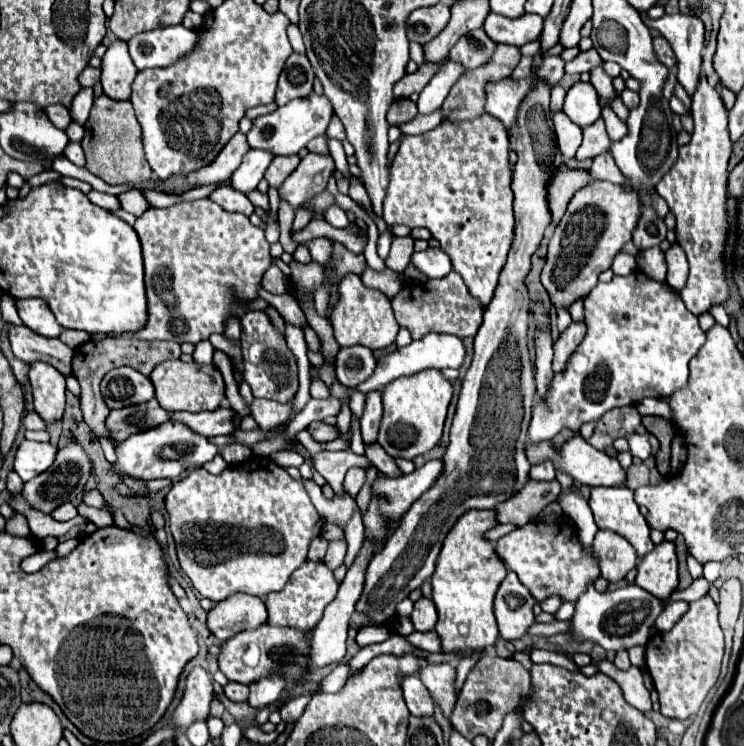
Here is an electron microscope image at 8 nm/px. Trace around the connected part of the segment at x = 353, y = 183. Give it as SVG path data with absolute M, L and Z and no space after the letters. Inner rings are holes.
M352 177L350 179L350 188L348 195L357 203L360 203L363 205L366 209L369 211L372 211L372 204L370 203L370 198L368 197L368 194L366 193L366 190L364 189L364 186L361 184L361 182L357 181L358 179L355 179L356 177Z

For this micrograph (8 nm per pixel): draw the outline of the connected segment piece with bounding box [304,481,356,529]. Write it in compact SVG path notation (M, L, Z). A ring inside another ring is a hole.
M304 481L306 489L308 489L308 495L316 507L316 511L320 513L322 519L326 519L328 523L338 523L342 529L346 527L348 519L352 517L354 513L354 507L356 507L356 501L344 493L344 497L334 497L332 501L328 501L324 495L322 495L322 489L314 483L314 481Z

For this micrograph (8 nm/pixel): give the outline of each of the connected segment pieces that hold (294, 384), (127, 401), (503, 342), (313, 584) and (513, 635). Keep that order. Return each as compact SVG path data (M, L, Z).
M248 311L248 321L242 319L242 355L244 355L244 381L250 383L252 395L262 399L274 399L278 403L288 403L296 397L298 391L298 367L296 357L288 349L284 333L278 331L268 313L264 311Z
M132 367L112 369L102 379L102 395L110 409L122 409L136 403L146 403L154 397L154 385L150 377L138 373Z
M538 85L532 91L532 95L524 99L518 121L516 121L516 131L512 131L510 135L510 147L518 153L518 163L514 165L514 187L512 187L514 215L516 215L514 241L508 253L508 261L504 269L500 271L494 297L486 307L484 323L474 339L474 359L462 383L460 401L458 401L456 415L450 429L450 443L442 457L444 471L434 481L434 485L418 501L414 501L414 505L404 513L396 531L392 533L390 539L386 539L382 551L372 557L366 571L366 585L364 585L360 601L356 603L356 611L368 613L378 623L392 619L396 613L396 603L406 599L410 591L418 589L428 577L432 577L436 557L442 549L442 541L448 535L448 531L454 527L454 523L464 515L464 511L494 509L496 503L502 503L504 499L508 499L530 479L528 477L530 463L526 459L526 445L528 445L528 425L532 419L532 401L536 395L536 385L534 385L534 365L528 353L528 339L526 339L530 297L528 297L528 287L524 279L532 267L530 257L540 247L544 231L552 223L552 215L548 209L548 185L552 181L552 175L562 165L562 155L556 143L554 125L550 119L552 113L548 103L550 103L550 87Z
M306 561L302 567L298 567L292 573L292 579L286 583L286 587L280 593L272 593L266 597L268 625L292 627L298 631L312 631L316 627L316 623L320 621L324 607L330 601L334 601L336 593L338 593L338 581L336 581L334 573L324 563Z
M508 571L506 579L500 583L496 599L494 599L494 615L498 621L500 637L506 641L522 639L528 627L534 623L534 599L526 587L516 579L512 571Z

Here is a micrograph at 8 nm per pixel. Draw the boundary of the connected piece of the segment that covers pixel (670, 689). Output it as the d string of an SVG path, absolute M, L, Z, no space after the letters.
M710 595L690 603L688 613L668 633L654 633L650 637L650 641L646 643L646 667L652 675L656 691L660 695L660 713L670 717L670 719L680 719L680 721L698 713L708 691L718 681L722 655L724 655L724 635L722 635L722 629L718 625L718 607Z

